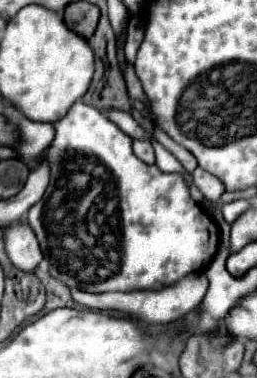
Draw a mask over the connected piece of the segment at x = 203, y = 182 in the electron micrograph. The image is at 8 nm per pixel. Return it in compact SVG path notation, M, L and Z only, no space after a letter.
M196 168L196 170L192 172L192 176L194 176L194 184L200 188L200 192L202 192L208 200L220 202L220 196L226 192L222 180L218 180L214 174L208 174L208 172L202 170L202 168Z

